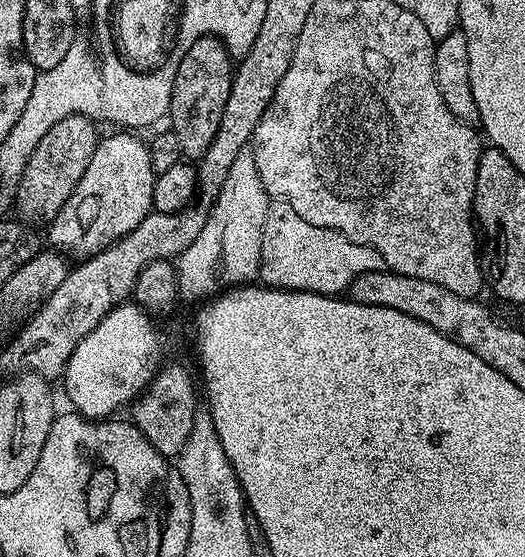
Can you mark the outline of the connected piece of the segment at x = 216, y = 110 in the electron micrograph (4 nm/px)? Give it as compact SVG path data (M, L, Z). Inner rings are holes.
M218 37L197 39L193 47L185 51L185 59L181 59L173 79L169 114L170 132L177 135L177 143L181 143L184 158L198 159L205 155L205 151L209 151L209 143L213 143L217 127L221 127L221 115L225 115L232 76L231 50Z

